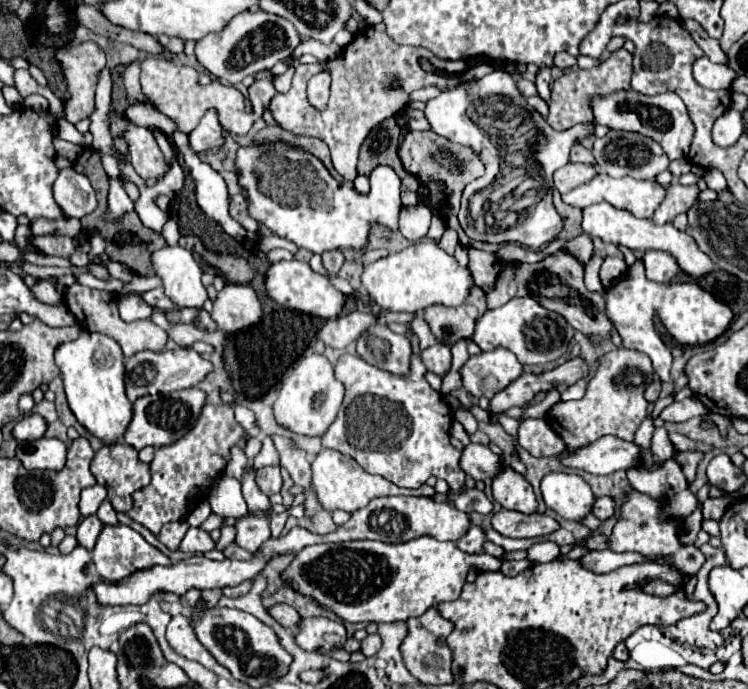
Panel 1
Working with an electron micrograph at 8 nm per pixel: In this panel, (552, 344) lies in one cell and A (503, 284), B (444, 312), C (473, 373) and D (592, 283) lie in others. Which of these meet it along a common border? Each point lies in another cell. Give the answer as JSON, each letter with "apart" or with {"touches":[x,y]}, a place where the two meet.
{"A":{"touches":[540,305]},"B":{"touches":[474,323]},"C":{"touches":[506,349]},"D":"apart"}

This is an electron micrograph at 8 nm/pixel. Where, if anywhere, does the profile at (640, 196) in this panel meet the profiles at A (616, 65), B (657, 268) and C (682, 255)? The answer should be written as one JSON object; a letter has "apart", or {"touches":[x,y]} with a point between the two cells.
{"A":"apart","B":"apart","C":{"touches":[618,208]}}

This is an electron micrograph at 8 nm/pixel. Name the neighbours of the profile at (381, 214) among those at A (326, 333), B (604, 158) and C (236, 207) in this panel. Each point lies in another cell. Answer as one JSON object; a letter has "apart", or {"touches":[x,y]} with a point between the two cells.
{"A":"apart","B":"apart","C":{"touches":[248,208]}}

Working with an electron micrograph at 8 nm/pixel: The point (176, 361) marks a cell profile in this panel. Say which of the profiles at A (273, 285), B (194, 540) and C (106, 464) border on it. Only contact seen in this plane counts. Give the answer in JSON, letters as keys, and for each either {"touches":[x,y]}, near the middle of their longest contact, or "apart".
{"A":"apart","B":"apart","C":"apart"}

